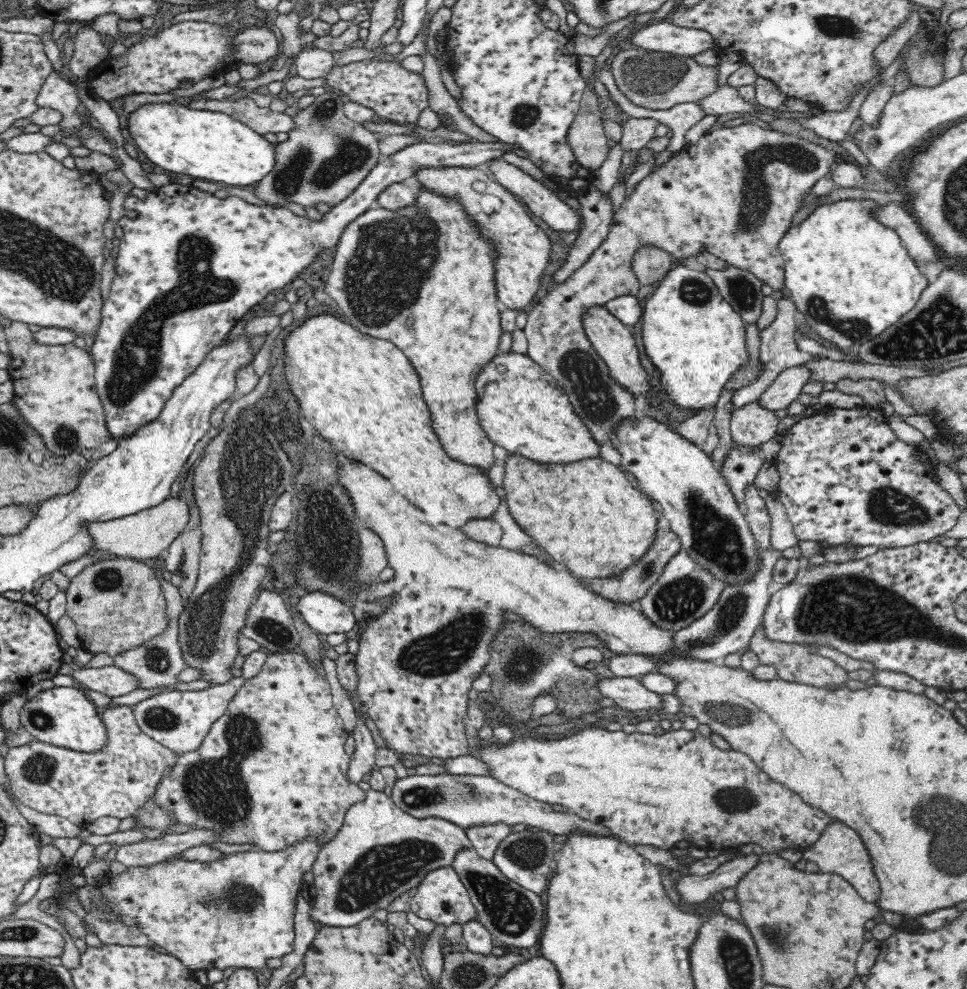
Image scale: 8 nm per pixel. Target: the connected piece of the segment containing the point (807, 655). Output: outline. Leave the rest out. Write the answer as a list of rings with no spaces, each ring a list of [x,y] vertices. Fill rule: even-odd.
[[[762,622],[756,626],[749,648],[756,652],[760,663],[769,664],[770,666],[774,665],[774,668],[777,668],[779,678],[782,680],[810,684],[817,687],[825,687],[828,684],[837,684],[842,687],[846,686],[846,682],[850,679],[849,673],[846,670],[842,669],[842,667],[830,658],[818,655],[810,645],[770,640],[765,635]]]

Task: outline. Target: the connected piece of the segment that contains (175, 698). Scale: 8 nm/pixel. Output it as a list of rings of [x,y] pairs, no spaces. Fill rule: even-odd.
[[[233,676],[224,684],[212,685],[206,690],[169,690],[150,696],[132,706],[134,720],[150,738],[179,755],[196,750],[214,720],[229,708],[230,700],[244,684],[244,677]]]

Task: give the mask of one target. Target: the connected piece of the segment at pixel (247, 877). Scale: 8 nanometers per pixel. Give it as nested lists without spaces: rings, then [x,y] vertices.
[[[304,839],[298,844],[289,846],[286,850],[276,852],[266,852],[260,849],[251,849],[242,852],[231,852],[229,854],[222,854],[217,860],[209,862],[200,862],[196,860],[190,860],[182,857],[178,854],[170,856],[162,862],[156,862],[156,864],[150,864],[150,866],[130,866],[125,867],[122,872],[115,872],[110,870],[106,872],[102,878],[98,878],[94,882],[94,887],[98,888],[99,895],[96,900],[92,902],[98,902],[94,904],[94,908],[97,913],[106,917],[120,919],[120,920],[133,920],[134,923],[131,926],[136,927],[139,932],[146,936],[148,942],[151,942],[153,946],[164,949],[168,955],[175,956],[182,961],[188,969],[192,972],[202,971],[209,973],[213,969],[225,971],[229,968],[247,967],[252,970],[261,970],[267,966],[267,960],[270,958],[282,958],[283,956],[290,955],[294,951],[295,940],[295,927],[294,920],[296,916],[297,897],[300,895],[302,886],[306,883],[303,880],[304,874],[312,870],[314,861],[317,859],[317,854],[320,852],[320,847],[314,839]]]

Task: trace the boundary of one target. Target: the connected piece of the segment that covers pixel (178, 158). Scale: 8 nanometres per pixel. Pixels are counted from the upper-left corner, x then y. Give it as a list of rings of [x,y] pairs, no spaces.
[[[174,102],[146,104],[126,116],[128,130],[148,160],[168,172],[232,186],[260,182],[276,164],[275,144],[232,117]]]

